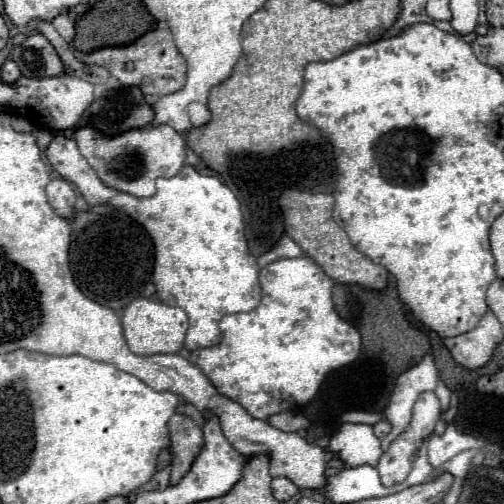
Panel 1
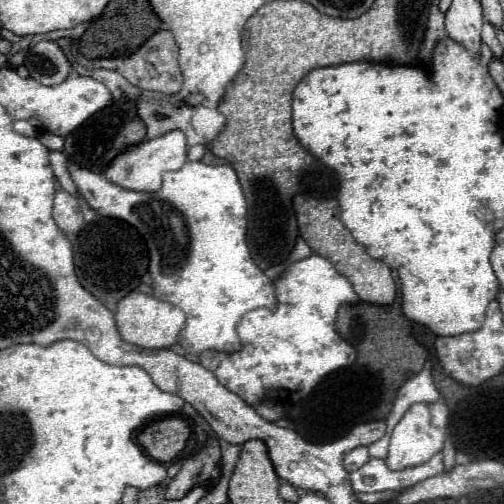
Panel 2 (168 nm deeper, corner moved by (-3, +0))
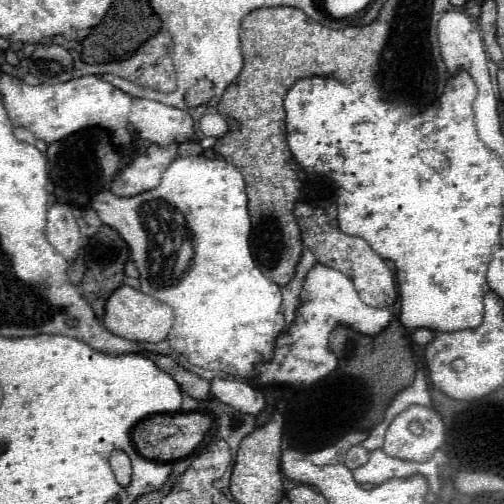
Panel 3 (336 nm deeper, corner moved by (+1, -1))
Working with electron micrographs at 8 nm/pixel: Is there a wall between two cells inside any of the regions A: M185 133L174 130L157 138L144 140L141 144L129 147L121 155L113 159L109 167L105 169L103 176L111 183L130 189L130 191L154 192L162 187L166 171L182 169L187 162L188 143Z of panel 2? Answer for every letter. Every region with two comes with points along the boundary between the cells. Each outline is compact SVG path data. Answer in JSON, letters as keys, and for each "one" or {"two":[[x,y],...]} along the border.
{"A":"one"}

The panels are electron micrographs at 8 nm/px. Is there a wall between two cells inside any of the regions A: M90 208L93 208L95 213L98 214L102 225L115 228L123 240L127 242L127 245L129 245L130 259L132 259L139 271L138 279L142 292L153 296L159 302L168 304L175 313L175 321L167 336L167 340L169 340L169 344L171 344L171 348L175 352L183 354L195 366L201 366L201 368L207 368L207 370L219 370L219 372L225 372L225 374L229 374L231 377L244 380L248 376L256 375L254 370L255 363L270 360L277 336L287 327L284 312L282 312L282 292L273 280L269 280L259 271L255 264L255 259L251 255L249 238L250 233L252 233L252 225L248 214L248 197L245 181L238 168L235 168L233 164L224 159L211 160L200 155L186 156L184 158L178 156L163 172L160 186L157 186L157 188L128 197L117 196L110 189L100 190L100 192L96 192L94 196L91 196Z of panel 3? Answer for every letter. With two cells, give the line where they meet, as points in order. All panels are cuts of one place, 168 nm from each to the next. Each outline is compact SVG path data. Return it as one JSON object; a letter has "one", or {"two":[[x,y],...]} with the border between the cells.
{"A":"one"}

